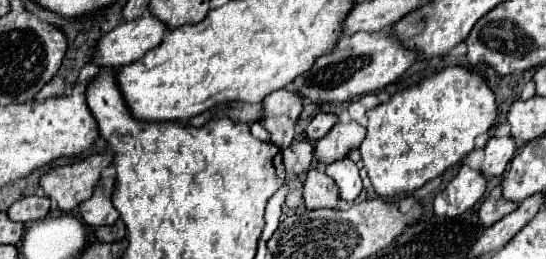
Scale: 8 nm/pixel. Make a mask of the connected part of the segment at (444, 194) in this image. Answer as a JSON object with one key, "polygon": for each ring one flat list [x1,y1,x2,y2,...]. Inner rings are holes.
{"polygon":[[461,165,455,179,435,197,435,215,457,217,473,207,485,193,487,177,479,169]]}

